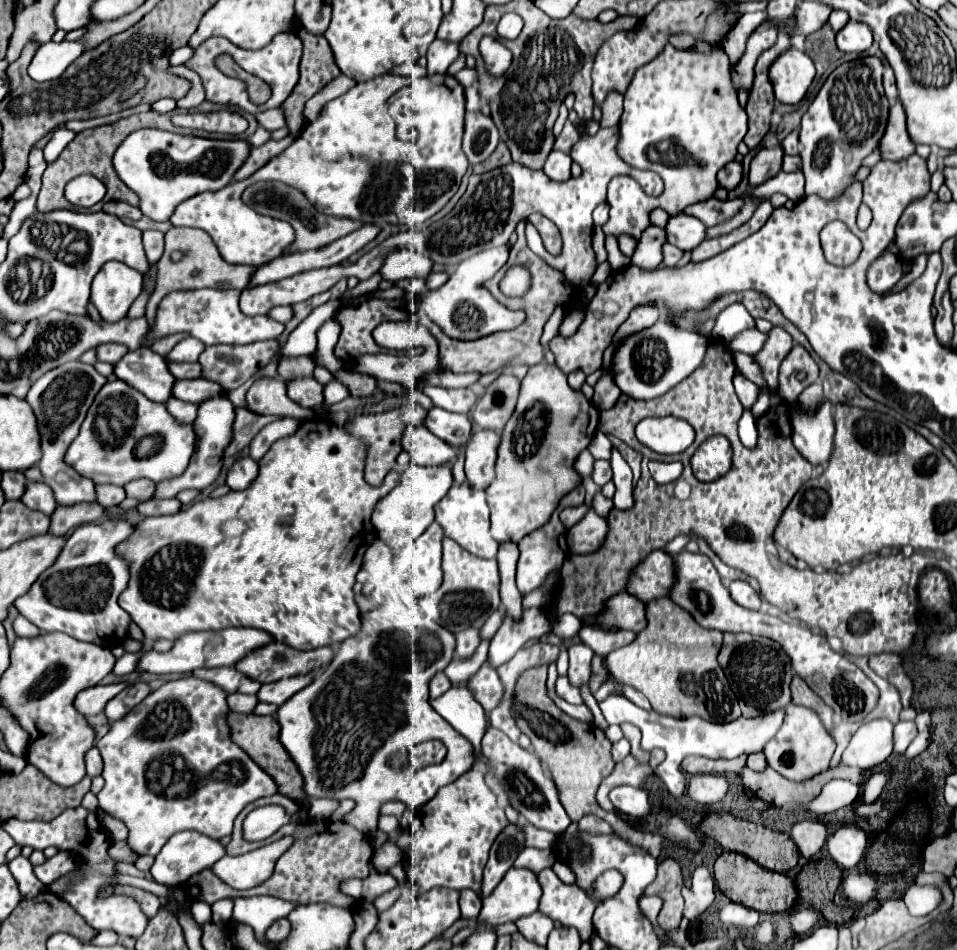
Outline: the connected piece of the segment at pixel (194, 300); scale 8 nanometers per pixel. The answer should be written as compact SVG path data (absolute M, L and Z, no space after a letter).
M178 290L170 292L162 298L156 310L154 324L148 326L148 332L144 336L144 348L150 348L154 340L164 338L168 334L186 332L198 340L202 340L206 346L212 344L248 344L258 340L272 340L282 334L284 324L270 320L266 315L254 317L244 316L242 312L236 312L238 306L238 294L202 294L196 296L194 290Z

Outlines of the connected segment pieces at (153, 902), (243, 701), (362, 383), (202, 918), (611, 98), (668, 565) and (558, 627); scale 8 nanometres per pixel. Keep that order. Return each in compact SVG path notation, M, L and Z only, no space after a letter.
M116 886L116 892L132 892L132 896L136 896L136 900L140 900L144 912L148 912L150 918L156 916L156 912L160 908L160 898L154 896L154 894L150 894L150 892L146 892L146 890L132 888L132 886L126 886L126 890L124 890L124 886Z
M234 692L228 694L228 706L232 712L242 712L242 714L252 714L254 706L258 704L256 696L250 694L242 694L242 692Z
M338 370L338 372L334 372L334 378L336 378L338 382L342 382L342 384L350 390L350 394L352 394L354 398L362 398L362 396L368 398L368 396L372 396L374 390L376 390L376 378L366 376L366 374L360 374L360 372Z
M194 900L194 902L192 902L192 916L194 916L194 920L196 920L200 926L202 926L202 924L206 924L206 922L210 922L210 918L212 918L210 904Z
M610 92L606 96L606 100L602 102L600 106L602 110L602 120L600 120L600 126L602 128L610 128L610 126L616 126L618 120L620 120L620 114L622 114L622 94L620 92Z
M662 550L650 552L642 562L638 562L626 584L626 592L632 592L642 602L668 596L668 588L674 584L674 564L672 556Z
M562 614L562 616L556 618L552 632L554 632L558 638L568 640L568 638L574 638L580 628L582 628L580 618L576 618L574 614Z

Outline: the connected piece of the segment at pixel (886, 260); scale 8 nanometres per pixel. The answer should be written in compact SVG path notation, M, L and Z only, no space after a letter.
M884 252L868 266L866 284L876 294L888 294L902 274L902 260L892 252Z

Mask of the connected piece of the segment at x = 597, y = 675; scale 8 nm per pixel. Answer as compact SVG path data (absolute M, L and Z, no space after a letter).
M600 656L592 658L592 676L590 676L590 692L596 692L598 686L606 680L606 668Z

